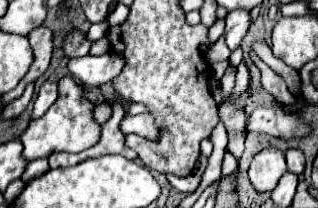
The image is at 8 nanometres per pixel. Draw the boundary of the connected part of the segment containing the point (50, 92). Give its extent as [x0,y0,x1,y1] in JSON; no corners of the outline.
[32,82,58,118]

